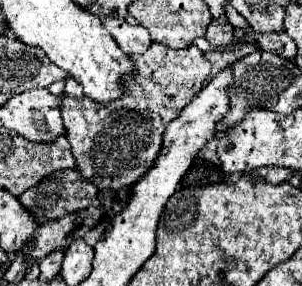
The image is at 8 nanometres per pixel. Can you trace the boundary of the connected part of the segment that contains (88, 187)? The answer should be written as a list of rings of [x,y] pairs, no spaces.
[[[70,169],[70,171],[56,171],[56,173],[48,175],[38,185],[26,189],[18,197],[18,201],[22,203],[22,207],[26,207],[26,211],[30,211],[38,219],[38,223],[44,223],[44,221],[58,219],[68,213],[76,213],[76,211],[86,209],[96,195],[98,195],[98,187],[94,187],[94,183],[86,181],[78,169]]]

